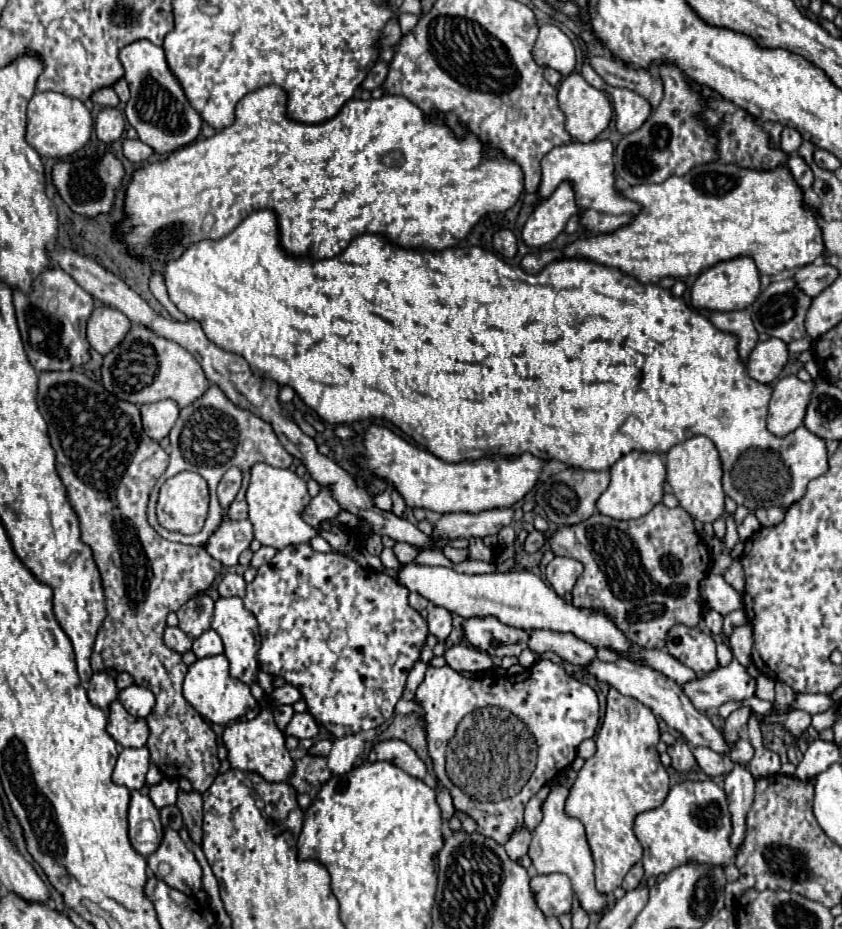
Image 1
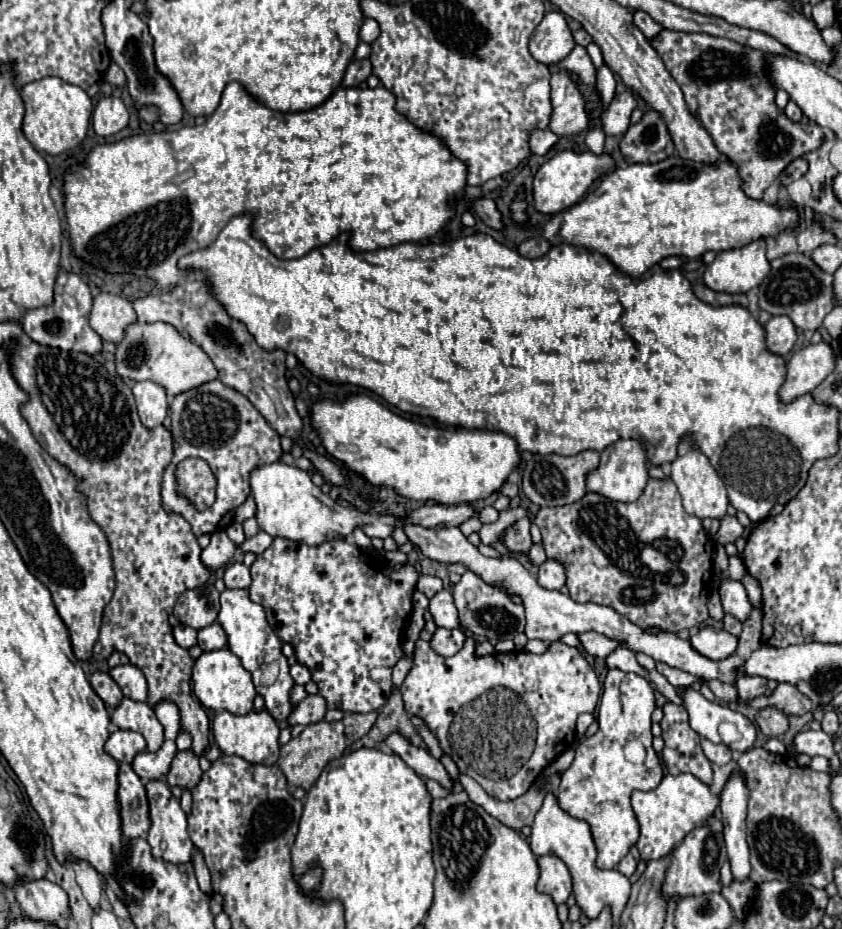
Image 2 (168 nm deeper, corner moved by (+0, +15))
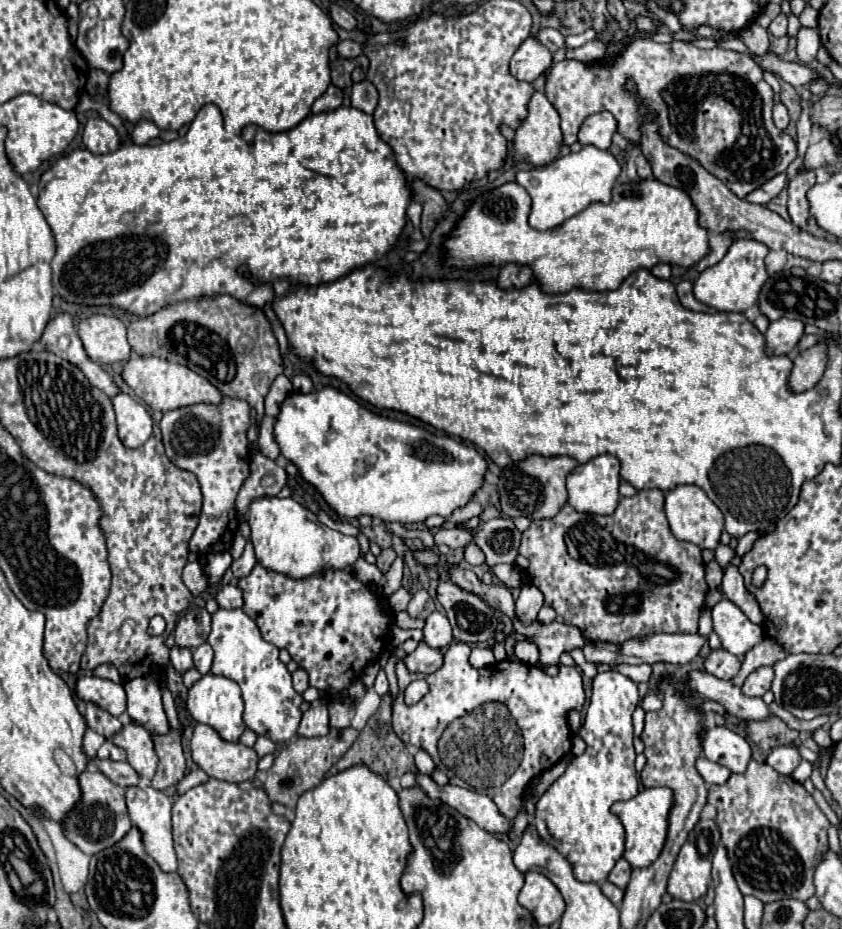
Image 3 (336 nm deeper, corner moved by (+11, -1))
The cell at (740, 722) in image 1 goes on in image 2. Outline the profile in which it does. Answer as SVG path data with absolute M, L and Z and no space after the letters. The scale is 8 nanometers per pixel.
M743 676L735 682L735 686L737 686L737 694L739 694L737 702L749 702L749 700L765 694L767 680L763 680L761 676Z

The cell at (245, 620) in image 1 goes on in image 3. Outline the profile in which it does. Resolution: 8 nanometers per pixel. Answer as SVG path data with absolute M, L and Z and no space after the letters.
M218 610L212 614L212 632L208 636L208 644L214 648L214 664L212 674L234 680L246 704L244 722L256 732L256 736L270 738L276 746L286 744L296 736L298 724L302 720L302 694L292 688L292 676L286 670L286 664L278 658L278 648L266 642L256 626L256 622L242 610Z

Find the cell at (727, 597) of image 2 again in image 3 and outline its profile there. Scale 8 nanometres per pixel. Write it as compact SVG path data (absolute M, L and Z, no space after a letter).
M730 600L718 602L712 608L712 618L714 618L714 632L720 636L722 648L740 658L764 638L762 626L752 624L744 616L744 612Z

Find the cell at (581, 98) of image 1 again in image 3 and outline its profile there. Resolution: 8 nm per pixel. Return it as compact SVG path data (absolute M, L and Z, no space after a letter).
M534 92L530 102L528 102L528 116L516 128L514 146L512 146L512 158L516 162L524 160L530 166L546 166L546 164L550 164L558 156L560 146L562 146L560 116L558 116L554 106L548 102L548 98L542 92Z

